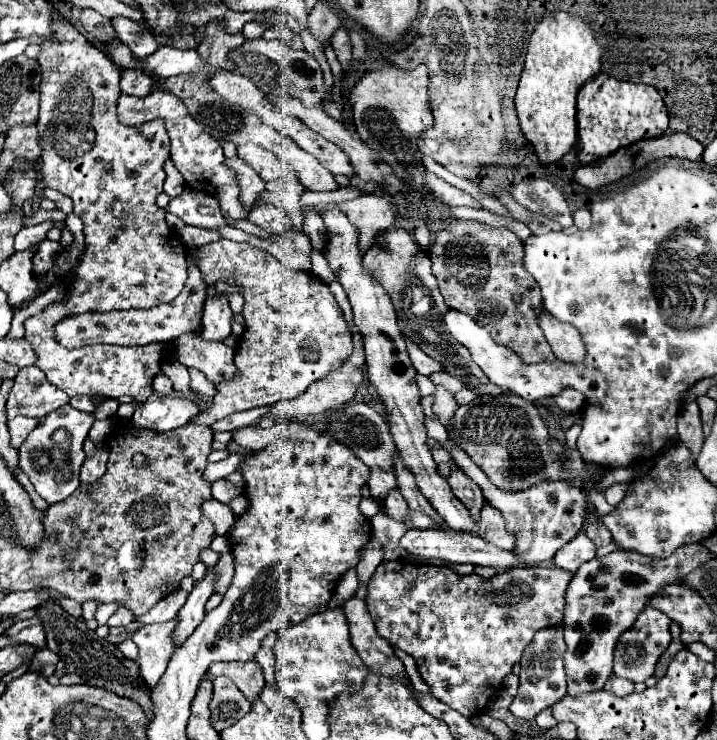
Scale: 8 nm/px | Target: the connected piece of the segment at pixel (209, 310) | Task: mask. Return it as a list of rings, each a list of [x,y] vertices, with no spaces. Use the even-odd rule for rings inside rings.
[[[216,295],[206,301],[202,317],[202,335],[208,341],[224,341],[230,335],[232,309],[224,295]]]

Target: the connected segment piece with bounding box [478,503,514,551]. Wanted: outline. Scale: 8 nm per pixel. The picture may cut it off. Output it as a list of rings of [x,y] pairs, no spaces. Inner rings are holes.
[[[484,503],[482,507],[482,515],[480,515],[480,527],[478,527],[478,535],[488,541],[494,543],[500,549],[512,551],[512,535],[508,535],[506,527],[504,527],[504,517],[500,515],[500,511],[488,503]]]

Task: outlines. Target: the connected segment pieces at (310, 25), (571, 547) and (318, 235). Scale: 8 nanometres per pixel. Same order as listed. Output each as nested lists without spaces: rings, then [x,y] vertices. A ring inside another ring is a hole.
[[[318,1],[316,7],[310,11],[308,21],[306,21],[306,29],[314,35],[314,39],[324,47],[330,43],[330,37],[334,35],[334,31],[340,27],[340,19],[338,15],[324,3]]]
[[[580,531],[568,545],[564,545],[556,553],[554,563],[556,563],[556,567],[566,569],[566,571],[578,571],[578,567],[582,563],[594,559],[594,555],[596,555],[594,543],[588,539],[588,535],[584,531]]]
[[[304,211],[304,233],[310,237],[312,247],[322,251],[328,243],[328,231],[324,227],[324,221],[314,211]]]

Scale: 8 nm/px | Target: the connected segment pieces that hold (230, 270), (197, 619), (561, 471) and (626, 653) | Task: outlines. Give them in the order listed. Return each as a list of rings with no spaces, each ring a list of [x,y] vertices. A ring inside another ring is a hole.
[[[226,239],[198,247],[198,269],[206,287],[234,279],[244,297],[242,315],[246,331],[238,339],[234,357],[240,375],[232,379],[232,383],[218,385],[212,407],[194,415],[190,423],[212,425],[236,411],[294,399],[316,379],[340,369],[340,363],[352,353],[352,337],[342,319],[340,305],[328,285],[318,277],[288,271],[278,259],[272,259],[272,255]]]
[[[208,569],[206,579],[200,581],[200,583],[192,589],[192,593],[188,595],[188,601],[186,601],[184,607],[180,609],[180,613],[178,613],[178,623],[176,623],[176,629],[174,629],[174,633],[172,633],[172,643],[174,643],[176,647],[180,647],[180,645],[194,633],[194,629],[202,623],[204,613],[206,613],[206,611],[204,611],[204,605],[206,605],[208,597],[214,593],[214,589],[212,589],[214,579],[216,579],[214,571]]]
[[[512,393],[502,397],[476,397],[472,403],[462,405],[456,409],[452,419],[452,429],[448,429],[448,437],[452,445],[458,445],[486,475],[488,479],[500,489],[500,491],[524,491],[540,481],[558,481],[558,479],[572,479],[572,481],[584,481],[588,473],[588,463],[580,459],[578,451],[570,451],[568,447],[560,445],[554,437],[550,437],[548,427],[542,423],[538,409],[534,403],[528,403]],[[564,451],[568,455],[568,463],[562,467],[558,461],[558,453]]]
[[[646,607],[636,623],[624,631],[616,643],[616,649],[614,649],[614,675],[616,677],[622,677],[622,679],[628,679],[632,683],[638,683],[638,681],[646,681],[648,677],[654,675],[654,667],[656,667],[656,661],[660,659],[660,655],[666,651],[668,643],[672,641],[672,635],[670,635],[670,619],[660,613],[658,609],[652,609],[652,607]]]

